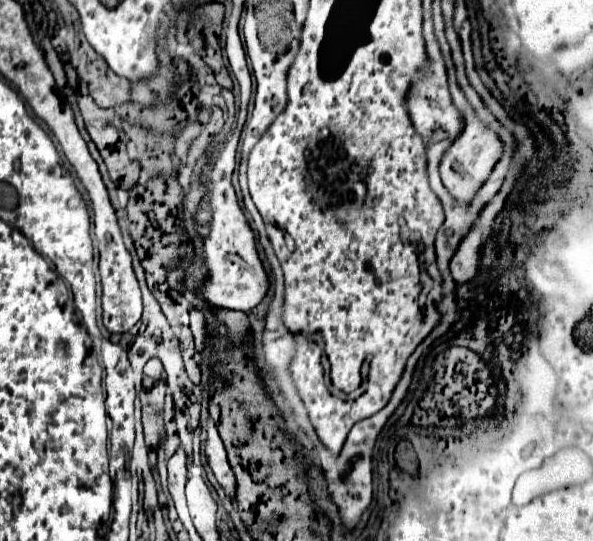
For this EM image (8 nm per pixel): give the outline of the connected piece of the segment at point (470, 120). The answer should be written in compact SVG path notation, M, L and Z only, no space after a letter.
M472 113L464 115L464 129L462 133L452 141L452 145L444 151L442 155L442 163L440 163L440 179L444 183L444 187L462 203L466 203L476 191L478 187L482 185L482 181L488 177L488 173L492 171L494 163L498 161L500 157L500 141L498 137L488 131Z

